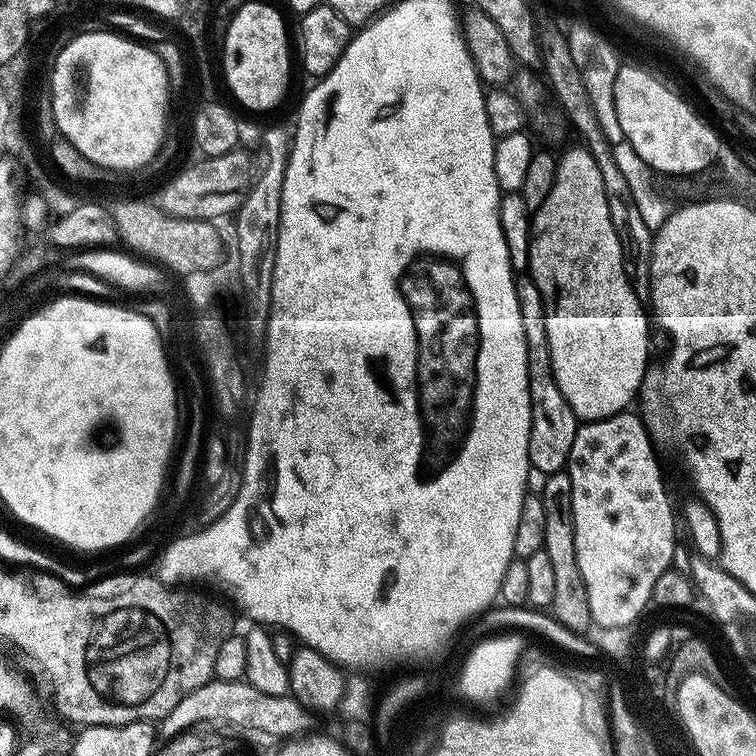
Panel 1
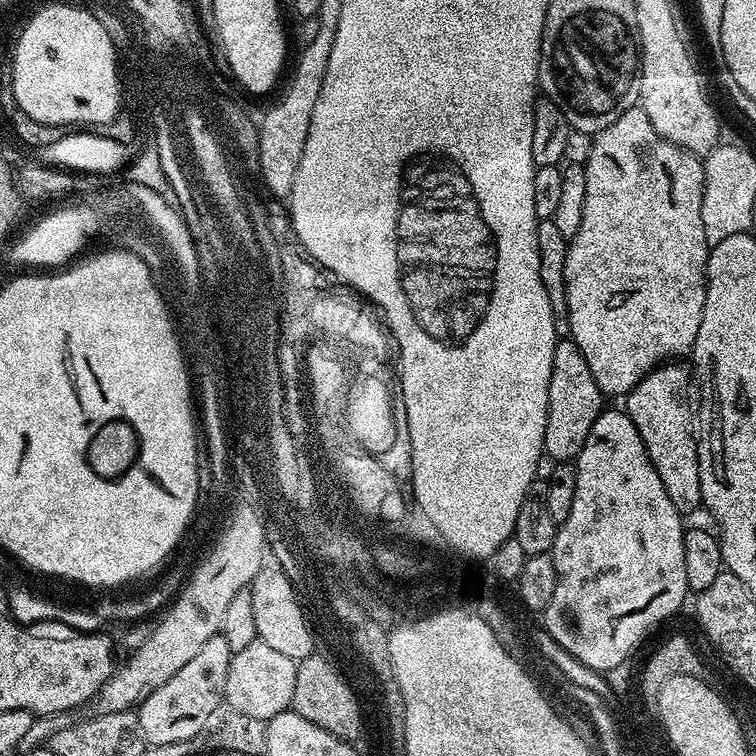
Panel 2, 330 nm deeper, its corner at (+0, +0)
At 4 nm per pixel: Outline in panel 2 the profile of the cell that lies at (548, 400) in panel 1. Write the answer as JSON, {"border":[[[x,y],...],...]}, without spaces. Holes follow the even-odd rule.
{"border":[[[570,338],[557,339],[554,346],[554,362],[550,370],[550,394],[548,395],[548,413],[546,414],[546,434],[544,450],[558,462],[575,461],[576,455],[586,446],[586,434],[590,426],[600,417],[606,408],[606,397],[601,392],[582,350]]]}

